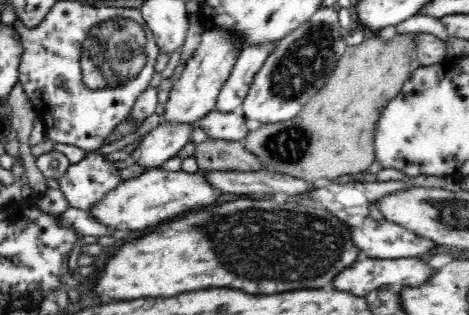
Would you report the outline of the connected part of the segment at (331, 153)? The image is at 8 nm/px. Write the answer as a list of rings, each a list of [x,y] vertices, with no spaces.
[[[378,32],[370,33],[370,35],[364,39],[361,44],[355,46],[348,46],[344,54],[340,57],[337,62],[337,66],[332,72],[331,76],[326,78],[326,82],[322,88],[301,108],[301,111],[294,116],[293,119],[285,120],[284,122],[270,123],[270,124],[259,124],[255,128],[252,128],[250,132],[243,139],[243,143],[246,145],[248,151],[255,154],[263,164],[263,168],[266,171],[280,172],[293,176],[294,178],[302,178],[308,182],[314,183],[327,183],[334,181],[338,176],[344,176],[344,174],[356,174],[357,172],[364,172],[374,162],[374,145],[372,145],[372,134],[374,134],[374,128],[376,128],[376,122],[382,109],[392,100],[402,88],[402,85],[418,68],[417,56],[417,38],[419,34],[414,33],[398,33],[390,38],[384,39]]]

